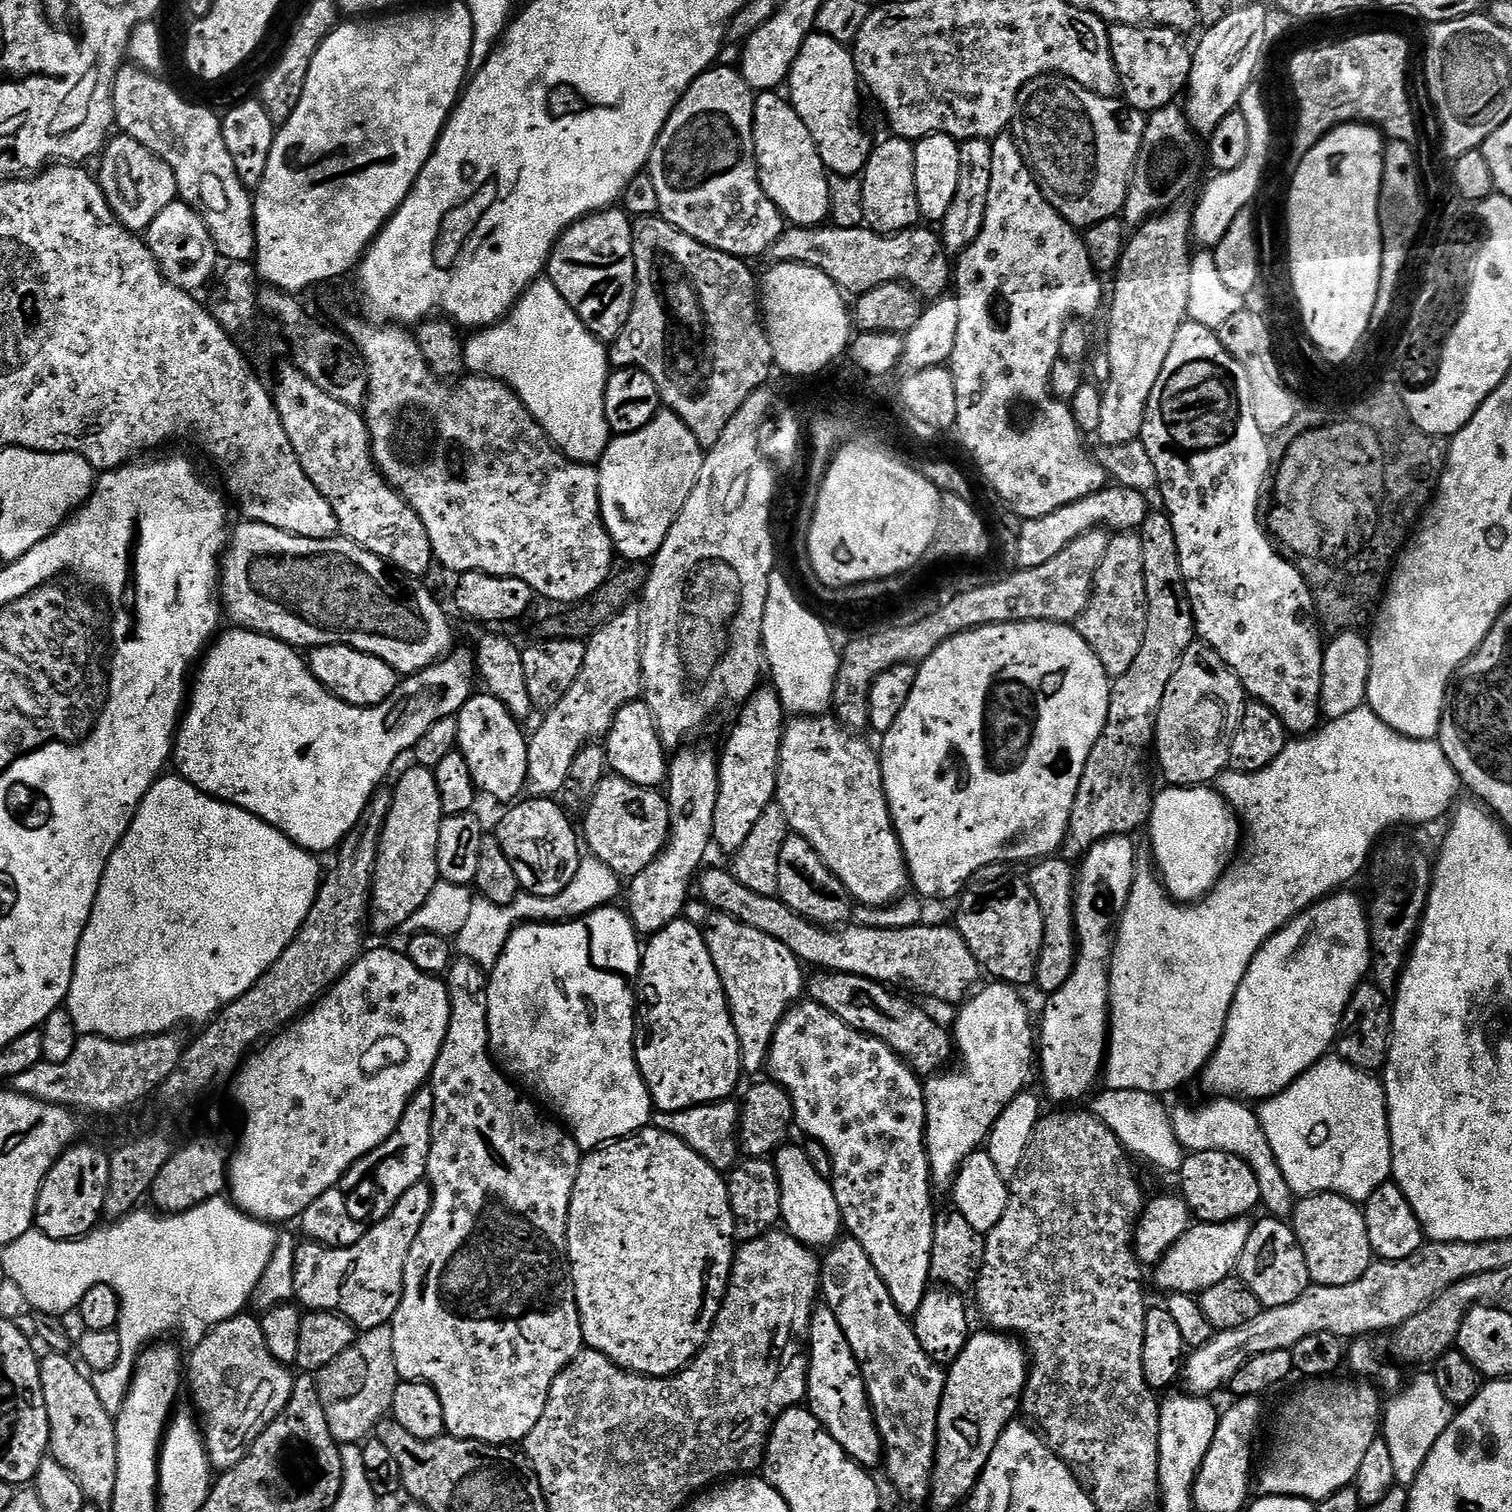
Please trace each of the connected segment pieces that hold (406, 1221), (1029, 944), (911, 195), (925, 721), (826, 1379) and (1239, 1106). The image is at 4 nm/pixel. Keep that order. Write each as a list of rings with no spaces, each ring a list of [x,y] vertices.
[[[421,1182],[410,1186],[386,1219],[375,1221],[354,1246],[328,1248],[315,1242],[297,1243],[293,1266],[295,1299],[314,1312],[339,1312],[360,1330],[387,1325],[402,1302],[406,1258],[431,1205],[432,1186]]]
[[[1020,882],[1017,888],[1012,888],[985,904],[982,897],[975,896],[968,890],[959,897],[956,906],[954,926],[962,934],[966,946],[970,946],[970,954],[974,954],[981,969],[1006,984],[1031,985],[1036,979],[1036,963],[1042,950],[1044,919],[1027,883]]]
[[[895,134],[889,137],[889,140],[884,140],[881,144],[879,141],[873,147],[860,180],[864,224],[875,232],[885,234],[915,228],[922,220],[918,206],[918,190],[914,182],[916,149],[913,141],[904,140]]]
[[[1031,620],[1030,622],[1018,622],[1017,624],[987,624],[981,628],[975,628],[969,632],[963,632],[957,636],[951,636],[946,642],[942,642],[942,646],[938,646],[930,653],[925,660],[919,665],[916,681],[914,682],[914,690],[910,690],[910,699],[906,702],[906,707],[902,710],[902,714],[898,714],[898,722],[894,722],[894,726],[889,732],[883,733],[882,740],[884,745],[879,745],[878,755],[880,757],[880,769],[882,770],[882,782],[886,790],[886,798],[888,799],[888,809],[892,815],[892,825],[896,827],[896,837],[900,839],[900,845],[904,851],[904,860],[908,864],[908,878],[913,889],[917,888],[921,892],[921,897],[929,896],[932,900],[952,900],[965,891],[968,879],[975,874],[979,868],[987,869],[989,866],[1003,861],[1005,858],[1004,851],[1011,846],[1015,840],[1028,841],[1024,844],[1024,852],[1028,856],[1036,856],[1040,858],[1048,858],[1053,854],[1061,851],[1064,843],[1064,837],[1068,835],[1068,819],[1070,818],[1070,810],[1076,801],[1078,794],[1078,786],[1080,779],[1084,773],[1086,762],[1090,758],[1090,750],[1094,750],[1094,746],[1098,742],[1098,738],[1103,734],[1105,726],[1108,724],[1108,707],[1110,706],[1110,694],[1112,693],[1112,685],[1108,671],[1102,666],[1102,662],[1098,662],[1098,654],[1094,654],[1094,650],[1090,650],[1090,646],[1082,638],[1082,634],[1076,632],[1072,624],[1055,624],[1054,622],[1038,622]]]
[[[820,1306],[813,1311],[812,1321],[808,1323],[808,1394],[807,1407],[818,1418],[818,1422],[846,1450],[846,1454],[857,1464],[869,1470],[875,1469],[883,1461],[884,1443],[878,1434],[876,1419],[868,1401],[866,1382],[862,1378],[862,1370],[854,1358],[854,1350],[850,1350],[850,1342],[846,1342],[846,1334],[842,1334],[842,1326],[838,1326],[838,1318],[834,1318],[834,1310]]]
[[[1212,1098],[1209,1101],[1209,1104],[1204,1104],[1201,1108],[1171,1109],[1173,1130],[1178,1142],[1189,1153],[1229,1152],[1242,1158],[1250,1170],[1254,1170],[1254,1178],[1258,1178],[1263,1207],[1268,1207],[1273,1217],[1291,1217],[1297,1197],[1282,1175],[1282,1166],[1278,1166],[1278,1158],[1274,1158],[1274,1150],[1270,1150],[1270,1142],[1262,1130],[1259,1115],[1253,1109],[1251,1112],[1247,1103],[1236,1098]]]

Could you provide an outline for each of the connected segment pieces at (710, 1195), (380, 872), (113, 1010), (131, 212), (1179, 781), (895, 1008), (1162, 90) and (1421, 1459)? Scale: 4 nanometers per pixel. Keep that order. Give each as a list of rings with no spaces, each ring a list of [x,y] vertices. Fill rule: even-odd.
[[[649,1126],[641,1128],[633,1136],[614,1140],[602,1148],[589,1151],[581,1159],[568,1211],[568,1263],[572,1269],[572,1285],[576,1305],[580,1311],[584,1343],[591,1351],[606,1354],[606,1358],[610,1358],[617,1366],[625,1368],[628,1372],[636,1372],[639,1376],[667,1378],[675,1372],[681,1372],[704,1348],[708,1340],[728,1289],[728,1280],[732,1276],[737,1251],[736,1219],[730,1206],[727,1179],[722,1175],[721,1169],[710,1166],[706,1158],[699,1156],[693,1148],[686,1146],[686,1142],[682,1142],[676,1136]]]
[[[411,767],[401,774],[400,781],[392,788],[392,805],[380,839],[380,853],[376,859],[376,871],[372,877],[372,895],[370,897],[370,928],[372,924],[372,928],[376,932],[400,930],[403,923],[423,906],[436,882],[440,880],[438,834],[445,815],[442,810],[442,798],[438,798],[436,773],[430,768]]]
[[[179,774],[161,775],[150,786],[142,798],[126,834],[120,840],[114,854],[108,859],[88,925],[78,946],[74,978],[70,982],[66,1009],[71,1014],[77,1033],[86,1036],[105,1036],[111,1040],[141,1040],[143,1036],[157,1036],[159,1032],[171,1032],[179,1029],[179,1024],[207,1025],[208,1021],[230,1002],[234,1002],[246,990],[266,974],[266,970],[290,946],[298,930],[310,914],[310,906],[316,901],[316,892],[320,888],[322,867],[313,853],[300,848],[286,834],[270,826],[262,818],[228,804],[225,800],[216,800],[198,790],[189,780]]]
[[[123,134],[113,135],[104,145],[98,163],[100,163],[100,172],[98,171],[100,189],[106,194],[106,202],[112,207],[122,226],[126,226],[134,233],[144,234],[158,214],[161,214],[166,206],[178,200],[174,170],[165,160],[155,156],[145,144],[134,138]]]
[[[1203,642],[1192,643],[1186,654],[1180,656],[1174,678],[1170,678],[1166,694],[1162,694],[1162,706],[1156,715],[1154,749],[1156,748],[1156,760],[1160,763],[1160,772],[1164,775],[1163,783],[1177,788],[1195,788],[1219,781],[1220,773],[1228,768],[1231,739],[1243,718],[1245,705],[1245,690],[1232,668],[1222,662],[1220,655],[1210,645]]]
[[[834,972],[825,976],[816,974],[813,980],[811,977],[806,992],[811,999],[829,1008],[854,1030],[864,1033],[865,1036],[872,1036],[883,1044],[889,1044],[900,1055],[901,1060],[921,1077],[931,1077],[947,1065],[944,1063],[951,1056],[953,1059],[954,1040],[949,1029],[947,1032],[930,1013],[915,1008],[910,1001],[903,1000],[900,996],[892,996],[893,989],[881,984],[879,980],[869,980],[866,976],[845,972]]]
[[[1113,24],[1108,29],[1110,50],[1116,73],[1120,79],[1119,91],[1129,108],[1151,114],[1167,108],[1176,95],[1188,87],[1188,75],[1192,69],[1193,49],[1181,33],[1173,28],[1135,28]]]
[[[1435,1375],[1416,1376],[1407,1384],[1408,1381],[1389,1404],[1387,1401],[1382,1419],[1382,1438],[1390,1446],[1394,1478],[1400,1486],[1411,1486],[1416,1481],[1422,1466],[1426,1466],[1426,1458],[1430,1458],[1430,1450],[1434,1450],[1434,1442],[1446,1434],[1446,1426],[1450,1426],[1454,1415],[1453,1406],[1446,1402]]]

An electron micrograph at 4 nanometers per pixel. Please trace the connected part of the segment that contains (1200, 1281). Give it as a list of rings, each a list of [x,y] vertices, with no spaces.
[[[1248,1218],[1217,1224],[1193,1223],[1186,1234],[1182,1234],[1182,1238],[1174,1242],[1163,1260],[1155,1265],[1157,1286],[1164,1292],[1199,1294],[1210,1290],[1210,1286],[1222,1282],[1239,1269],[1242,1250],[1246,1250],[1246,1241],[1250,1238],[1252,1226],[1253,1221]]]

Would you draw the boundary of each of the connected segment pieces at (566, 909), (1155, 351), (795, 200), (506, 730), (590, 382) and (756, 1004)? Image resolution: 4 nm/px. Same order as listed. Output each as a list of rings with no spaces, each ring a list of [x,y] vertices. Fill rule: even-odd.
[[[588,854],[581,859],[578,874],[570,878],[570,886],[559,892],[557,896],[535,896],[521,890],[508,904],[495,904],[483,898],[476,898],[470,907],[467,923],[460,933],[454,937],[454,948],[463,959],[473,962],[485,970],[490,970],[498,962],[510,934],[525,922],[563,922],[576,920],[579,916],[613,903],[612,900],[622,892],[622,880],[602,861]]]
[[[1177,206],[1168,209],[1167,212],[1160,213],[1159,216],[1153,216],[1152,219],[1147,220],[1145,224],[1139,225],[1135,229],[1136,232],[1131,233],[1130,239],[1125,243],[1124,253],[1120,259],[1120,266],[1114,273],[1116,279],[1116,289],[1111,289],[1110,303],[1108,308],[1108,347],[1106,353],[1110,360],[1110,378],[1107,383],[1103,385],[1101,398],[1101,426],[1098,433],[1098,440],[1101,445],[1122,444],[1128,443],[1131,440],[1137,439],[1144,425],[1144,415],[1146,414],[1146,406],[1150,394],[1154,390],[1154,386],[1158,382],[1158,374],[1162,374],[1162,366],[1166,366],[1166,354],[1170,354],[1170,346],[1174,346],[1174,334],[1178,334],[1178,330],[1189,319],[1187,312],[1187,303],[1190,295],[1190,270],[1194,255],[1194,244],[1192,241],[1192,213],[1184,206]]]
[[[769,90],[759,93],[754,99],[752,133],[756,169],[766,198],[778,206],[789,225],[821,227],[832,214],[828,185],[830,173],[818,154],[818,146],[814,146],[814,138],[810,138],[810,130],[806,130],[806,122],[798,118],[794,106],[779,91]]]
[[[473,694],[458,714],[458,751],[464,756],[475,787],[496,800],[512,802],[521,795],[528,781],[528,740],[513,716],[487,694]]]
[[[547,278],[535,280],[532,285],[526,289],[516,301],[512,311],[508,313],[504,319],[499,320],[497,324],[489,324],[487,328],[482,328],[471,333],[470,338],[467,337],[463,341],[464,348],[464,366],[469,373],[477,376],[493,376],[495,380],[503,380],[508,387],[513,388],[518,394],[518,398],[526,406],[526,410],[530,410],[530,414],[544,428],[544,433],[552,441],[555,447],[559,448],[564,455],[570,459],[578,461],[580,464],[595,465],[608,448],[610,433],[608,423],[606,422],[606,410],[604,409],[604,395],[606,394],[606,382],[610,375],[610,361],[608,358],[608,348],[594,334],[586,328],[579,320],[578,314],[569,306],[562,294],[554,287]]]
[[[729,916],[709,917],[708,925],[705,923],[702,928],[704,941],[728,999],[728,1013],[738,1034],[740,1067],[745,1073],[756,1072],[767,1065],[768,1051],[782,1018],[805,991],[805,969],[778,938],[770,938],[770,934],[762,934],[762,930],[754,930]]]

